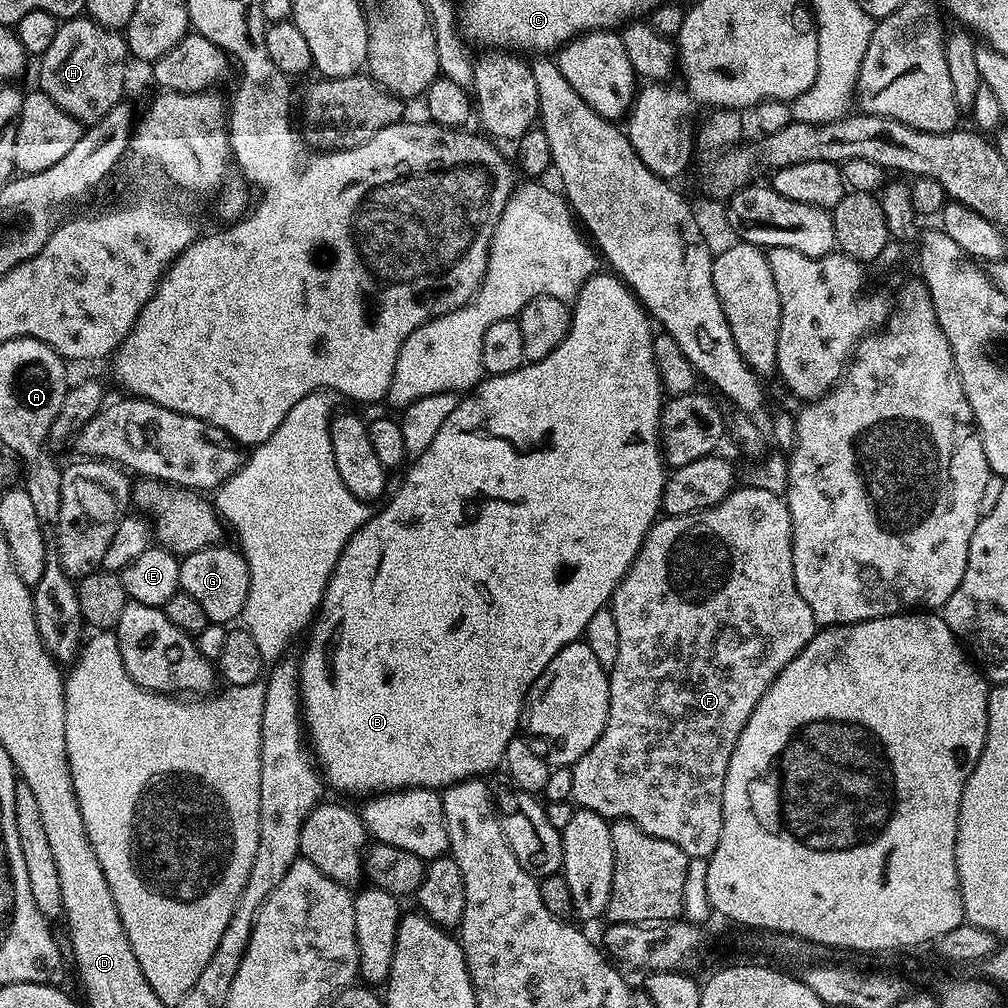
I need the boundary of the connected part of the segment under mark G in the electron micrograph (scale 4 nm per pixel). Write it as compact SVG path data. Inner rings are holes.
M224 547L203 548L183 557L180 560L180 591L190 594L190 598L194 598L194 602L198 602L202 606L208 623L228 626L241 619L246 606L246 594L250 590L250 570L248 564L244 561L244 555L240 551L235 547Z

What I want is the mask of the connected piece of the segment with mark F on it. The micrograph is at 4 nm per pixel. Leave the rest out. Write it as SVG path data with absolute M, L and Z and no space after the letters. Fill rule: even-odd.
M737 486L726 498L722 498L722 502L718 502L718 506L710 506L685 516L657 519L646 534L630 570L616 587L610 601L610 610L614 614L614 622L618 622L618 659L608 672L608 717L598 742L594 742L594 746L590 746L590 750L586 750L586 754L582 754L582 758L571 765L574 774L572 800L579 807L594 810L594 814L602 814L610 822L634 822L646 834L674 842L674 846L678 846L678 850L682 850L689 858L707 860L714 854L722 834L722 794L734 746L738 746L738 738L746 722L750 722L750 714L754 714L754 706L758 706L762 694L766 694L774 678L782 674L784 667L811 642L818 631L814 614L810 614L810 606L802 602L802 594L798 594L798 586L794 582L792 523L787 499L769 490Z

